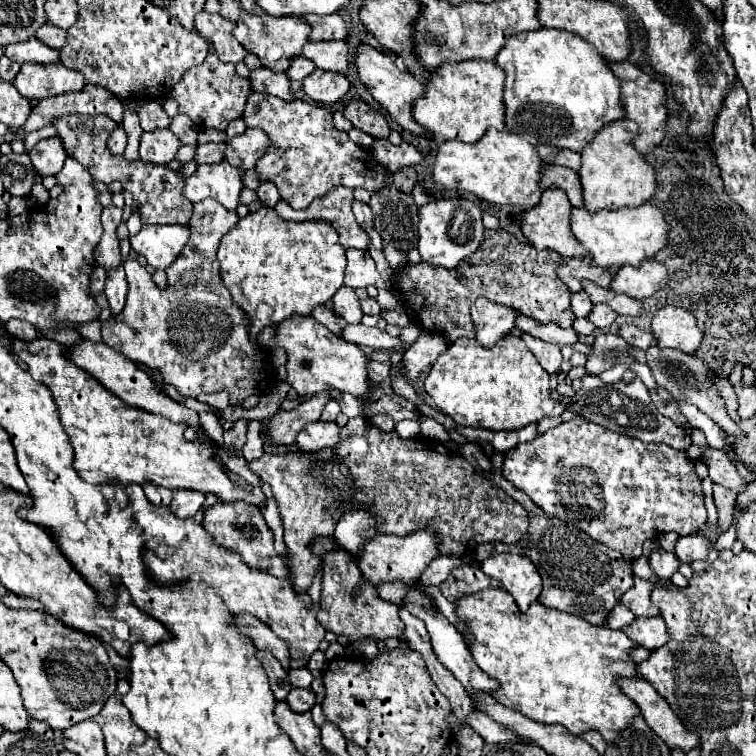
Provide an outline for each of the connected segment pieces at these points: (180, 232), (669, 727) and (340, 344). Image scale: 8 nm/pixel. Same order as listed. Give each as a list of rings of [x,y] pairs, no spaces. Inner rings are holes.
[[[143,225],[143,229],[131,237],[131,249],[143,255],[153,269],[167,269],[187,241],[187,225]]]
[[[635,675],[635,679],[619,677],[619,687],[627,691],[631,701],[637,703],[641,715],[645,717],[647,725],[673,749],[679,747],[685,753],[699,745],[699,737],[683,727],[683,723],[677,719],[677,715],[671,711],[669,703],[643,679],[641,675]]]
[[[299,315],[277,325],[275,343],[277,347],[283,347],[287,351],[287,381],[299,395],[311,397],[319,391],[335,387],[339,391],[365,399],[369,387],[367,357],[355,343],[343,341],[313,317]]]

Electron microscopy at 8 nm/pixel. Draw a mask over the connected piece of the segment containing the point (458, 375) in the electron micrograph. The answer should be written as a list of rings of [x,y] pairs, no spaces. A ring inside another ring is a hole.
[[[507,335],[495,347],[485,349],[475,339],[459,337],[449,349],[435,361],[433,369],[425,379],[425,391],[433,397],[435,405],[449,415],[455,423],[467,427],[481,427],[489,431],[503,429],[521,429],[529,423],[539,421],[541,417],[559,417],[565,411],[565,405],[559,405],[549,397],[549,373],[539,365],[535,355],[525,347],[517,335]]]

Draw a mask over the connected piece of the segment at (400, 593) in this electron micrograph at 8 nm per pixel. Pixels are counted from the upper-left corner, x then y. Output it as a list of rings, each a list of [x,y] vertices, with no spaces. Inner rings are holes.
[[[381,583],[379,595],[381,595],[381,599],[385,599],[389,603],[403,605],[403,597],[409,589],[411,589],[411,585],[405,585],[405,583]]]

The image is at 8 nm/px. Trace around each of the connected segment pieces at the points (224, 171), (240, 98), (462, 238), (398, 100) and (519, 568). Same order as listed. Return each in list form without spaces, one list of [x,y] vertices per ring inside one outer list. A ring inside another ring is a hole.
[[[227,161],[215,165],[199,165],[197,171],[185,179],[183,195],[191,203],[199,203],[207,197],[219,201],[225,209],[237,209],[239,193],[243,189],[243,169],[231,167]]]
[[[207,55],[207,59],[205,59],[201,65],[191,67],[191,69],[187,69],[187,71],[183,73],[183,79],[173,87],[171,97],[179,103],[179,113],[189,115],[191,121],[193,121],[197,127],[213,127],[213,129],[225,131],[227,125],[229,125],[229,121],[241,117],[249,93],[251,93],[251,81],[245,79],[245,77],[239,77],[239,75],[235,73],[235,65],[223,63],[217,55]]]
[[[443,199],[419,207],[419,253],[425,263],[455,269],[465,257],[473,255],[483,243],[481,209],[469,199]]]
[[[359,43],[357,47],[357,53],[355,53],[355,67],[357,67],[357,73],[359,73],[359,81],[369,89],[369,93],[373,95],[373,99],[387,109],[387,113],[403,127],[403,129],[409,129],[411,133],[415,135],[427,135],[427,131],[415,123],[413,115],[411,115],[411,105],[413,101],[423,95],[423,83],[417,81],[413,75],[409,73],[403,73],[395,67],[395,63],[391,61],[391,57],[383,55],[381,51],[377,51],[375,47],[371,45],[365,45],[365,43]]]
[[[493,555],[479,563],[479,569],[501,583],[501,587],[511,593],[517,607],[525,613],[529,603],[535,601],[541,593],[541,577],[531,563],[531,559],[523,555]]]

